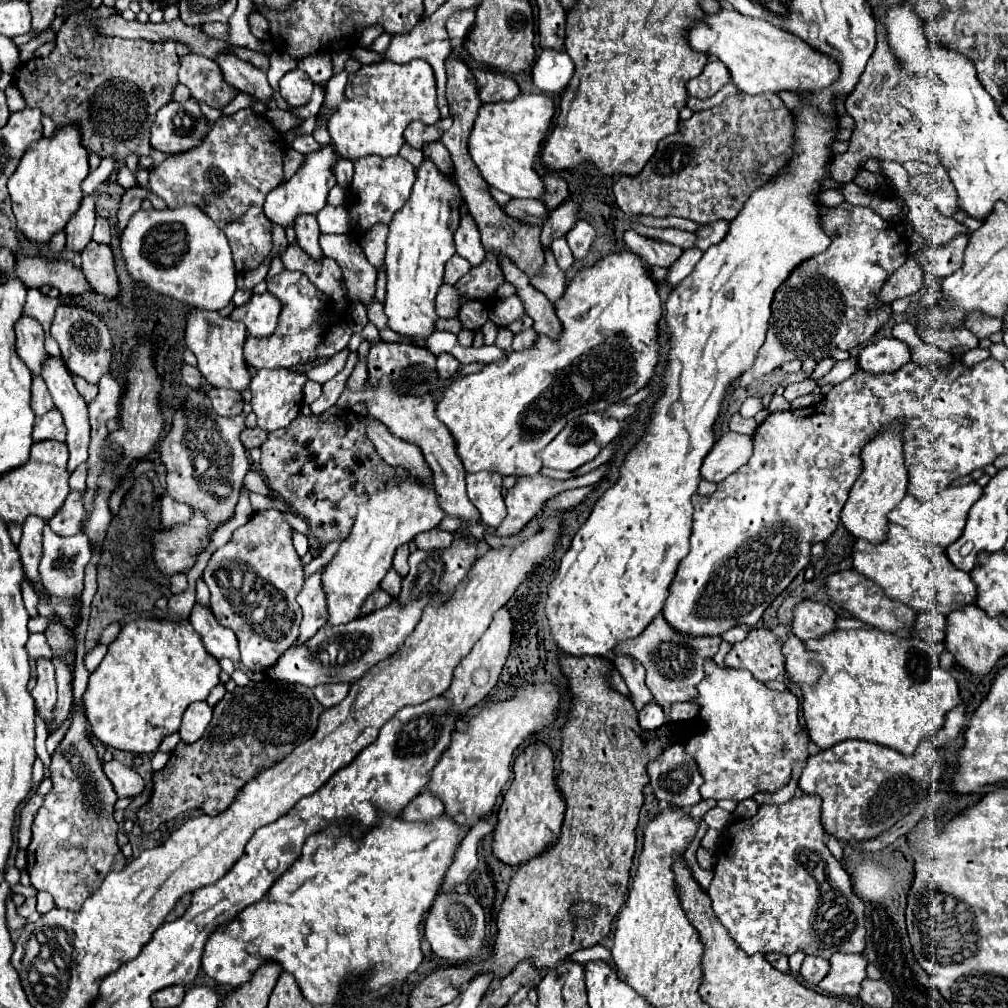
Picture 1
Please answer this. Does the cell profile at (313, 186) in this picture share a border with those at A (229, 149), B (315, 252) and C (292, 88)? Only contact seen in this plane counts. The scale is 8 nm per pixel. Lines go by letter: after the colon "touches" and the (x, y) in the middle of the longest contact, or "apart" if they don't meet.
A: touches (265, 199)
B: touches (301, 215)
C: apart

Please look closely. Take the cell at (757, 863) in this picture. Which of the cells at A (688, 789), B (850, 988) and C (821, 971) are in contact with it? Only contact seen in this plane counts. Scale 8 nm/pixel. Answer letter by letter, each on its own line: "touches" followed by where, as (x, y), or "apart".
A: apart
B: touches (844, 953)
C: touches (818, 957)

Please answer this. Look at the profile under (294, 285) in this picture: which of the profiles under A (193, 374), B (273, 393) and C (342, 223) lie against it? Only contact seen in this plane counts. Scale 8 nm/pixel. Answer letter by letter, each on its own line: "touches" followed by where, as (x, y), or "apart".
A: apart
B: touches (275, 368)
C: apart

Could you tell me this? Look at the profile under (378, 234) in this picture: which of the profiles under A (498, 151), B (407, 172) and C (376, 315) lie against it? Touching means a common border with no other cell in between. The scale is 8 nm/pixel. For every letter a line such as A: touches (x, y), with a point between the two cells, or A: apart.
A: apart
B: touches (372, 226)
C: touches (378, 301)

